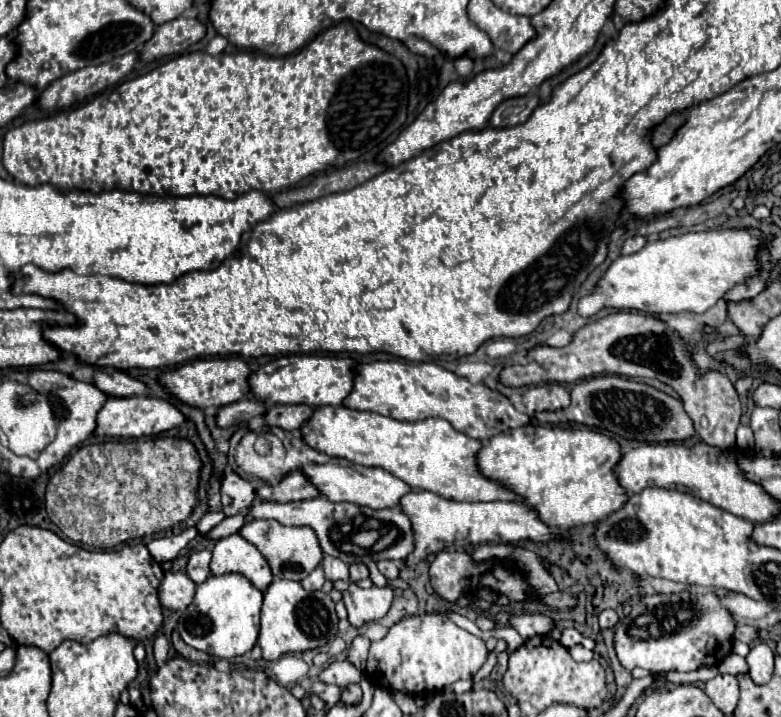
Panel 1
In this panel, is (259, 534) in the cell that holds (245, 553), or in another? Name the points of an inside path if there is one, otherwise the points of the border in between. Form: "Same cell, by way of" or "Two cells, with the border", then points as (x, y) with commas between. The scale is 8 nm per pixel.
Two cells, with the border (238, 533), (242, 538), (245, 538), (250, 544), (254, 544), (258, 548), (260, 554), (268, 562), (273, 579)

